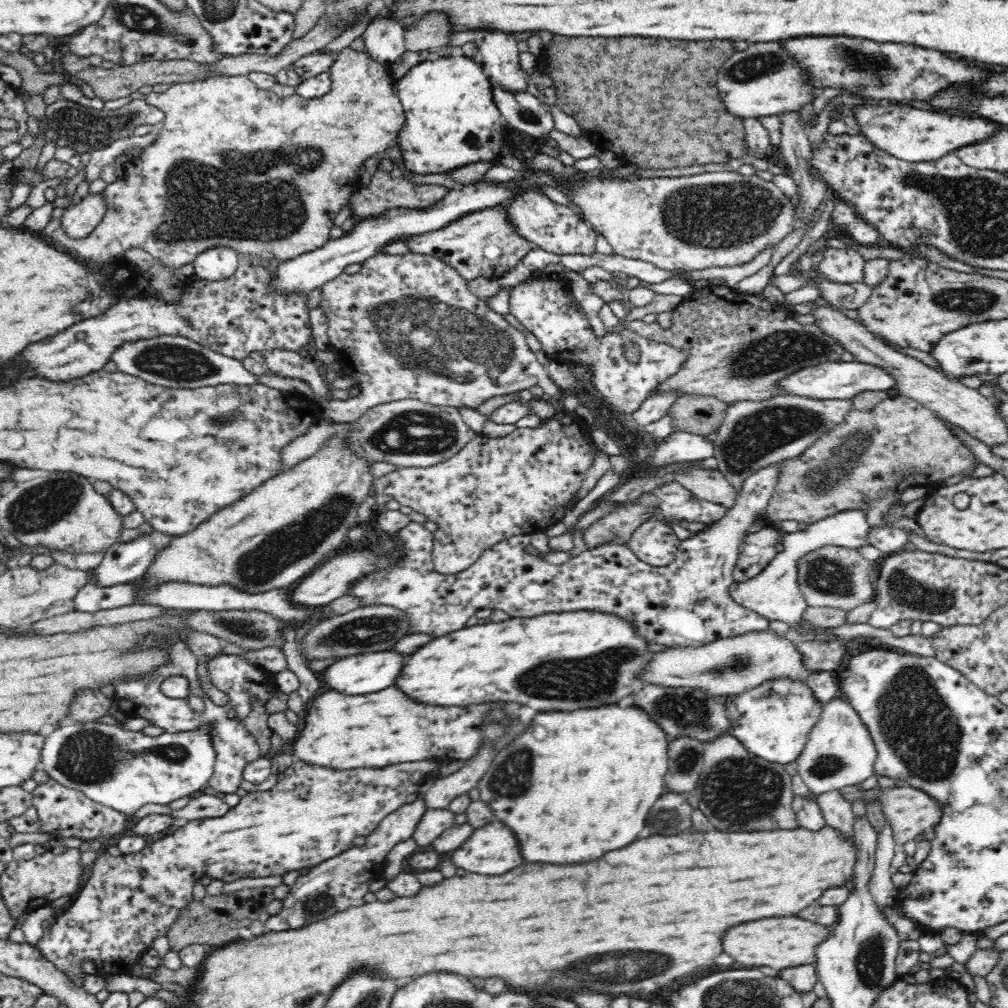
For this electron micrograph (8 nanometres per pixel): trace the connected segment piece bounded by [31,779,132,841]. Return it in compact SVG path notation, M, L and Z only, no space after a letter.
M52 779L37 786L31 794L33 795L33 805L42 821L41 832L66 838L81 838L86 841L90 838L98 838L98 836L119 836L130 827L132 816L94 802L84 793L80 793L80 790L67 788Z

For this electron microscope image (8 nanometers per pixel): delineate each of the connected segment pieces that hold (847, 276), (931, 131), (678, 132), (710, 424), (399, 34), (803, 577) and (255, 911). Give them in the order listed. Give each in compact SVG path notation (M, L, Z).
M824 247L817 258L816 266L828 280L840 284L864 282L865 260L858 251L848 247Z
M868 102L853 107L852 117L860 127L860 134L868 139L877 149L886 151L893 157L908 162L928 162L938 160L953 153L960 146L968 146L972 142L986 140L994 132L1002 129L996 123L982 117L968 118L946 115L944 113L920 110L916 105L905 103L873 103Z
M554 36L554 44L546 48L542 55L546 55L546 64L550 72L547 73L553 80L558 94L558 108L572 118L575 118L587 138L596 149L614 152L625 164L650 170L692 167L695 164L712 164L712 162L728 162L740 158L744 154L744 119L727 112L723 101L716 90L718 70L735 54L733 41L712 40L706 42L680 42L680 40L654 40L654 38L564 38Z
M680 395L668 408L672 433L686 431L700 436L712 436L723 425L728 404L712 396Z
M378 15L380 17L370 22L363 35L366 52L377 64L390 67L407 52L405 32L396 19Z
M824 546L799 561L798 581L807 606L830 607L847 613L874 600L876 588L871 578L874 562L860 556L856 549Z
M266 886L232 893L222 891L214 896L206 893L202 899L193 899L188 906L180 908L176 920L170 924L170 928L164 934L168 939L169 950L179 951L188 945L203 944L208 947L208 951L211 951L238 939L240 928L249 927L254 920L264 918L264 914L260 914L260 911L266 910L268 902L274 900L273 890L274 888Z

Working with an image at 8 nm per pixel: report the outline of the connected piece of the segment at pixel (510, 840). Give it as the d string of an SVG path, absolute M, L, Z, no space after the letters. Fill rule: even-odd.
M498 820L473 829L474 834L452 854L458 868L476 874L500 876L520 864L520 850L514 834Z

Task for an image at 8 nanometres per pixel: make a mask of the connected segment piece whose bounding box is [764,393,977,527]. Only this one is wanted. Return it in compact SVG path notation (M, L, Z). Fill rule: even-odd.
M892 393L871 411L852 409L843 423L818 439L800 456L781 461L779 479L764 514L770 523L797 520L798 523L810 525L844 510L863 510L870 527L885 525L883 517L888 513L888 508L898 502L900 494L908 487L932 488L939 481L956 474L967 474L969 478L976 460L973 452L953 432L951 425L936 412L910 397Z

